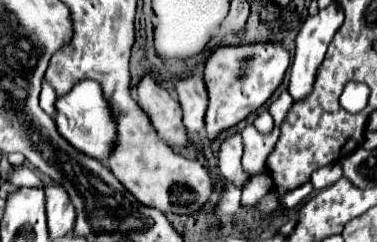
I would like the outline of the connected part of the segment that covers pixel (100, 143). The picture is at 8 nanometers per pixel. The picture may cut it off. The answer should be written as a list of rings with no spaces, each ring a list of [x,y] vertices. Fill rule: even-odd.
[[[79,81],[65,97],[59,97],[57,103],[57,129],[61,133],[61,137],[65,137],[75,149],[79,149],[81,153],[85,153],[87,157],[99,159],[99,161],[107,161],[107,157],[113,153],[115,149],[115,137],[117,137],[117,129],[115,129],[115,113],[111,109],[111,105],[105,101],[101,85],[97,81]]]

